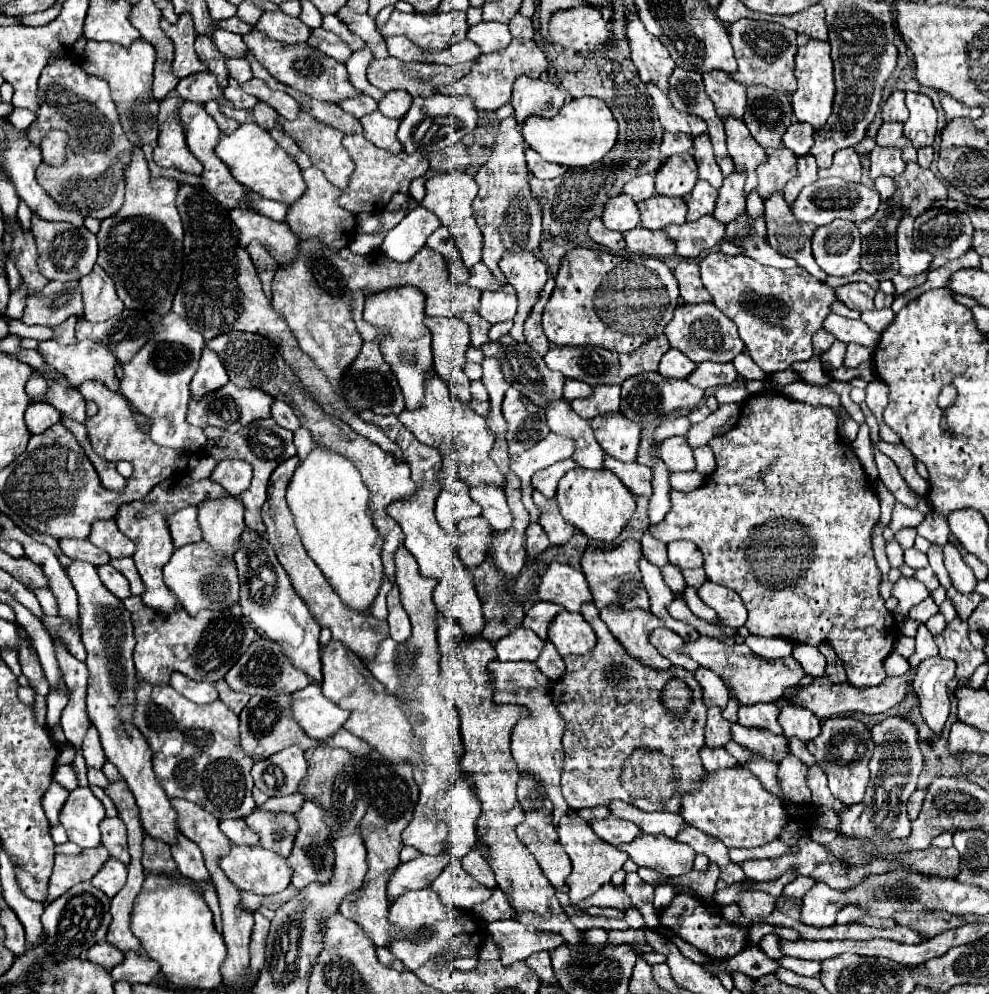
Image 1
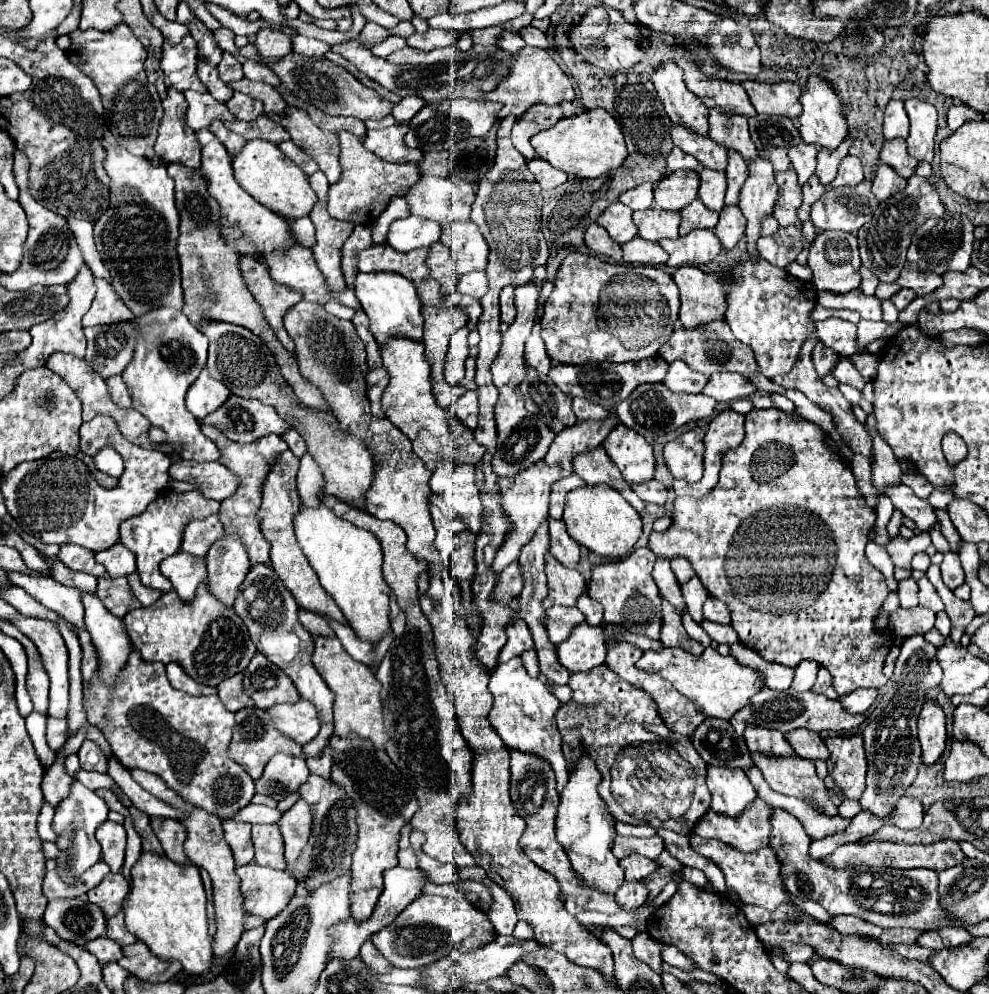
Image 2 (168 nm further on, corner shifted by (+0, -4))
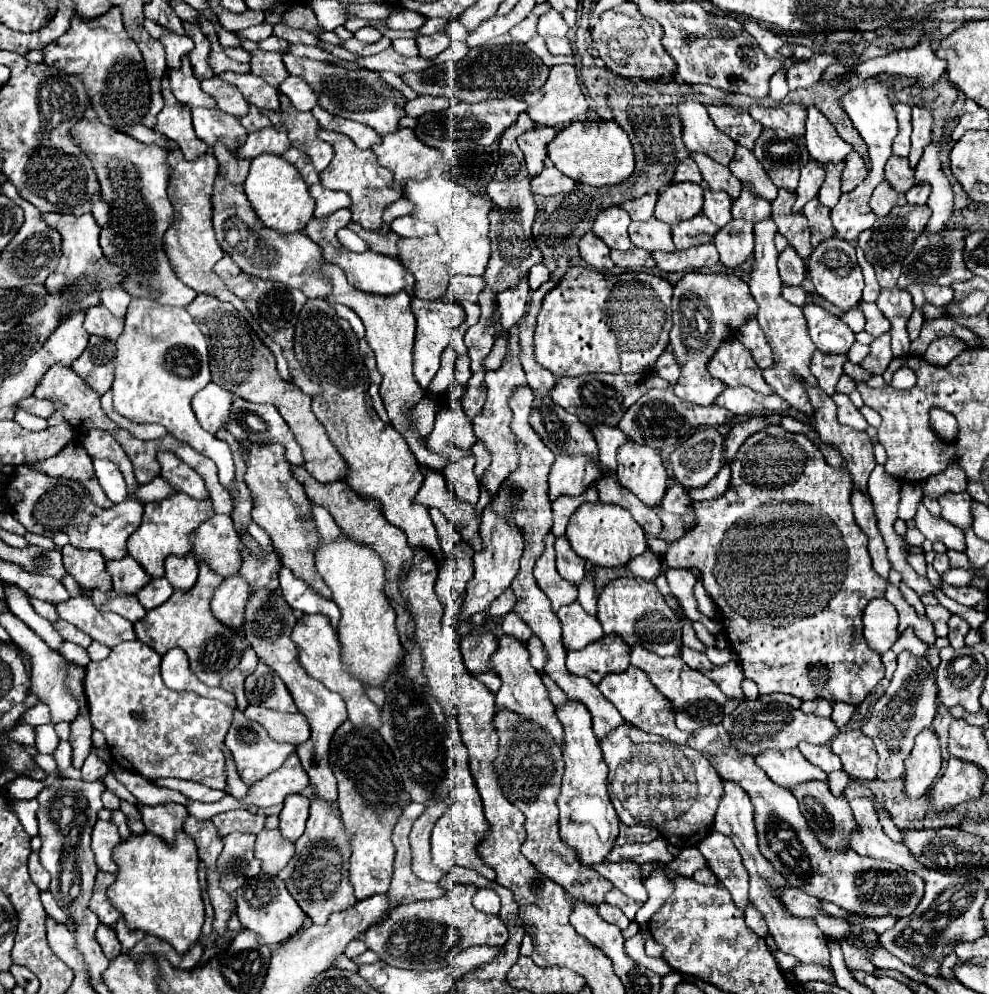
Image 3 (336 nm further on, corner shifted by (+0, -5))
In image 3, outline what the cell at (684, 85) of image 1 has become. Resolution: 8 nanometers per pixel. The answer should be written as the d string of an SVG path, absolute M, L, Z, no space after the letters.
M743 183L739 197L733 201L731 213L735 219L747 219L755 223L757 219L767 219L767 215L771 213L771 203L755 195L749 183Z

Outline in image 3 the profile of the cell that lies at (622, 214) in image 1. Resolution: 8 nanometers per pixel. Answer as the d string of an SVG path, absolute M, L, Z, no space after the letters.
M609 207L597 215L593 233L597 233L597 237L601 237L607 243L607 247L627 251L631 247L629 233L627 233L629 223L631 219L621 207Z

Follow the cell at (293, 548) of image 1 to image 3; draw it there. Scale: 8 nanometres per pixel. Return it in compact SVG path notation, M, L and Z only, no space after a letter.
M243 443L243 447L247 449L245 483L251 489L251 497L253 497L253 521L261 529L265 529L281 563L287 569L291 569L297 579L305 581L313 591L317 591L321 597L331 599L331 591L325 585L323 577L317 573L313 561L313 549L315 543L319 541L319 533L311 517L311 501L307 499L303 485L291 473L291 463L285 459L285 447L249 445L249 443Z

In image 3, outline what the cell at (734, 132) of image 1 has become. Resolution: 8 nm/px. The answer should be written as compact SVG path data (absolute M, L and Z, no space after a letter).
M771 217L755 223L755 251L753 251L753 271L751 271L751 279L749 279L749 289L751 289L755 303L759 305L757 321L761 323L761 329L765 331L765 337L769 339L769 345L773 347L773 355L775 355L775 363L777 363L777 367L763 371L763 377L777 395L781 395L783 399L789 401L789 405L793 409L797 409L805 415L813 415L813 405L809 403L805 389L801 387L801 379L807 379L809 383L817 385L817 381L811 377L811 371L809 371L809 361L815 351L815 345L807 335L807 323L803 317L803 309L791 305L781 295L783 281L777 271L777 249L773 243L775 233L777 233L777 225Z

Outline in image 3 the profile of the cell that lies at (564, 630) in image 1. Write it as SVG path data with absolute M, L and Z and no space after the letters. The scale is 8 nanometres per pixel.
M605 635L579 651L567 651L567 669L573 675L599 683L605 673L625 671L629 667L629 643L619 635Z

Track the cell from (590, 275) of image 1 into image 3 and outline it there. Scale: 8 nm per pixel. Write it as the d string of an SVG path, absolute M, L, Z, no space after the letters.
M581 265L569 267L557 287L545 295L537 315L535 359L555 377L649 371L669 345L671 295L673 285L653 273L613 275Z

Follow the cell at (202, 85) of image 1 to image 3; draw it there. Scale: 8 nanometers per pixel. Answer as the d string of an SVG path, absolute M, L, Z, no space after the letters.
M193 107L191 115L193 115L193 127L197 137L205 141L209 147L213 147L217 139L223 139L227 147L237 149L237 143L241 143L241 139L245 139L247 135L245 127L239 125L237 117L223 113L221 109Z

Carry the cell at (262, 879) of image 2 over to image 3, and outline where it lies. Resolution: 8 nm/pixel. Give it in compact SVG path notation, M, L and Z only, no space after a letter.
M259 873L257 877L251 877L241 885L241 889L235 891L237 901L237 915L245 929L251 929L259 935L261 943L265 945L277 945L285 941L289 935L295 935L301 929L301 923L305 921L305 913L299 907L299 903L291 897L285 883L273 875Z

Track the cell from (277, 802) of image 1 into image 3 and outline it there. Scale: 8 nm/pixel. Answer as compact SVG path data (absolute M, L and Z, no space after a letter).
M235 809L235 811L225 811L213 817L215 827L219 829L221 837L239 831L239 833L259 833L265 825L265 815L253 815L247 809Z

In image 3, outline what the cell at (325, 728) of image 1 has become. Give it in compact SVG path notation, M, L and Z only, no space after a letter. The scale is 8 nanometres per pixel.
M249 705L245 709L245 717L251 721L257 721L265 727L265 731L275 739L277 743L293 743L299 745L309 739L311 727L303 713L281 713L273 711L261 705Z

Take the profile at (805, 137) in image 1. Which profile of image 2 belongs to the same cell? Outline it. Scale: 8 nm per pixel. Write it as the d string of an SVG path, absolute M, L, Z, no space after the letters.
M799 144L789 150L789 158L793 162L793 170L799 176L799 186L803 186L815 174L817 148L809 146L809 144Z

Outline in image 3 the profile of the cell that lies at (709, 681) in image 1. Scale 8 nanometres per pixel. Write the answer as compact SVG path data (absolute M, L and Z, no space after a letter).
M629 665L625 671L621 673L609 673L605 675L605 679L599 683L599 691L605 695L605 699L609 699L619 713L623 715L623 719L627 723L633 723L635 727L647 731L647 733L655 733L661 735L677 745L685 745L687 739L691 737L689 731L681 731L675 725L675 709L673 703L669 703L669 699L657 691L657 687L645 677L645 671Z

